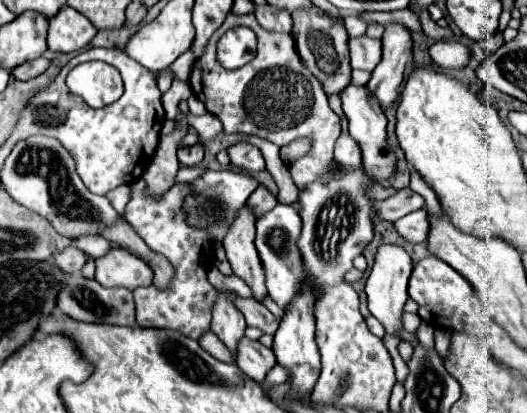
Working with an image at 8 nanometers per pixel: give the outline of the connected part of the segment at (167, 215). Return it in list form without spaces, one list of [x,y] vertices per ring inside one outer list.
[[[138,179],[132,185],[132,199],[126,205],[124,219],[134,227],[134,231],[146,241],[146,245],[162,253],[176,269],[176,277],[166,291],[158,291],[152,287],[134,289],[136,303],[136,323],[140,327],[152,329],[170,329],[178,331],[190,339],[202,337],[210,329],[210,305],[214,301],[216,289],[206,279],[206,249],[210,247],[210,233],[206,229],[198,229],[188,225],[186,213],[182,211],[182,203],[186,193],[192,193],[190,183],[176,183],[162,197],[152,197],[144,193],[144,181]]]

